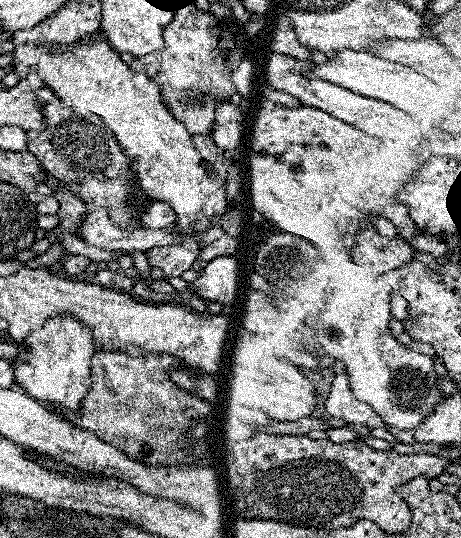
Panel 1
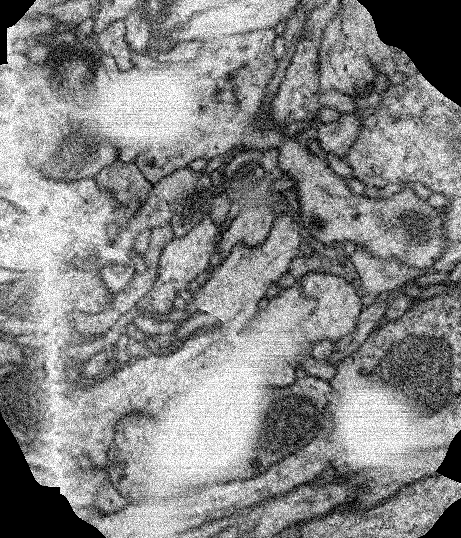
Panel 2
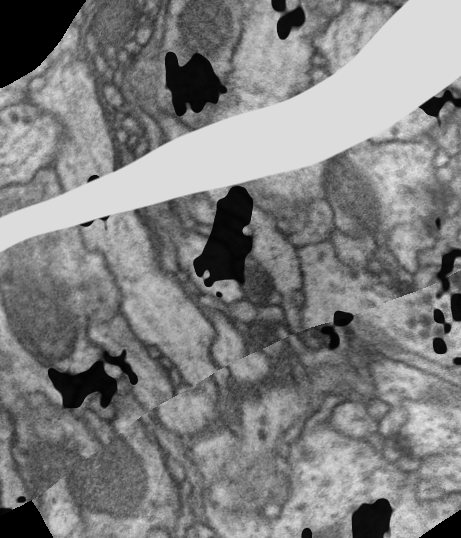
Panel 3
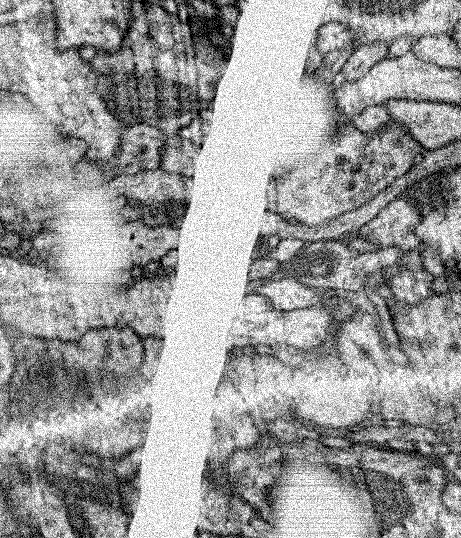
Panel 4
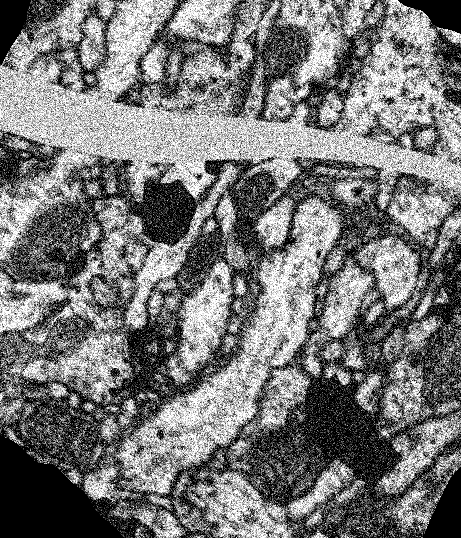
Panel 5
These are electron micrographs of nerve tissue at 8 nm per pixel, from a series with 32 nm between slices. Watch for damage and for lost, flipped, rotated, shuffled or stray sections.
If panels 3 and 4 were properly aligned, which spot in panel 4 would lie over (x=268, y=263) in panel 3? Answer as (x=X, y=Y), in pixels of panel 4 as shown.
(x=163, y=195)

